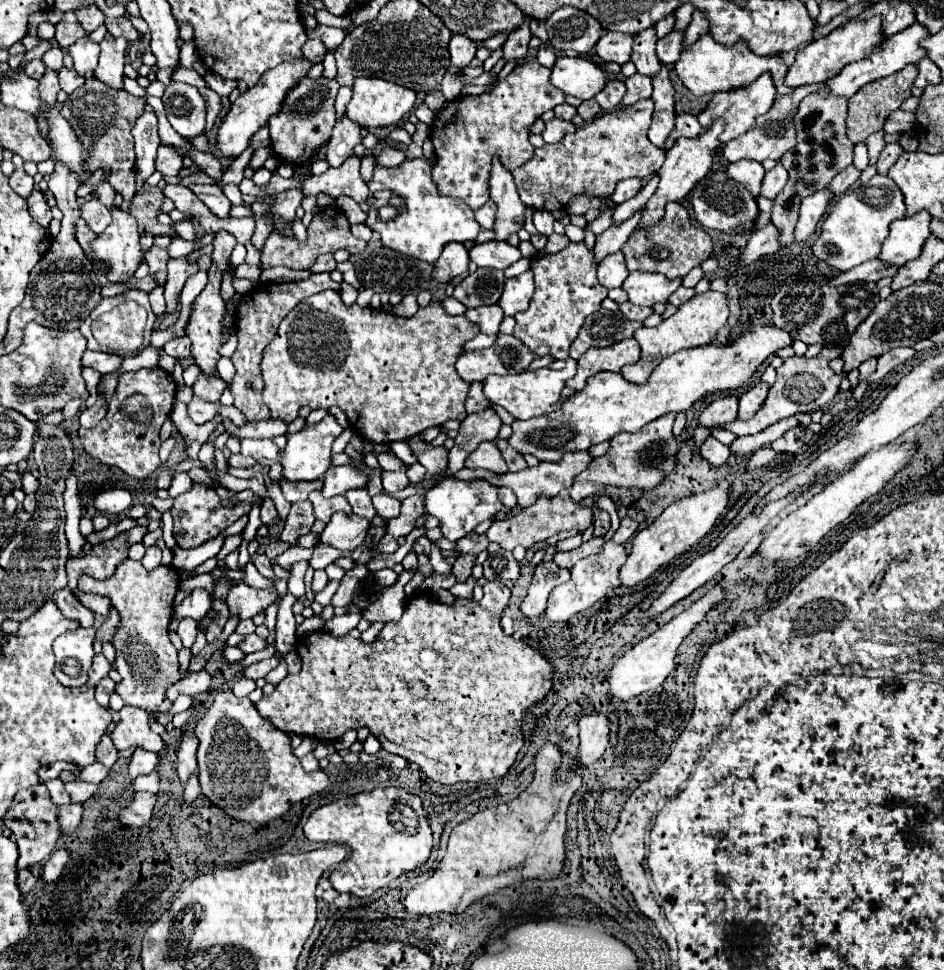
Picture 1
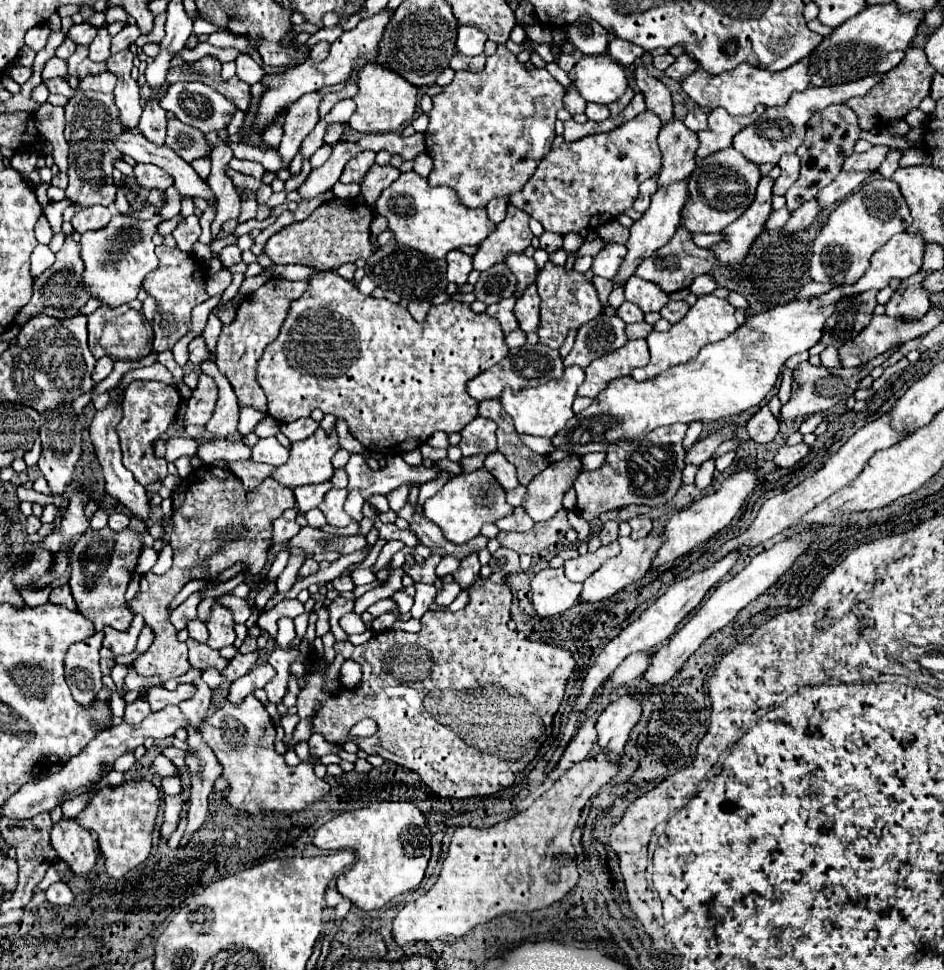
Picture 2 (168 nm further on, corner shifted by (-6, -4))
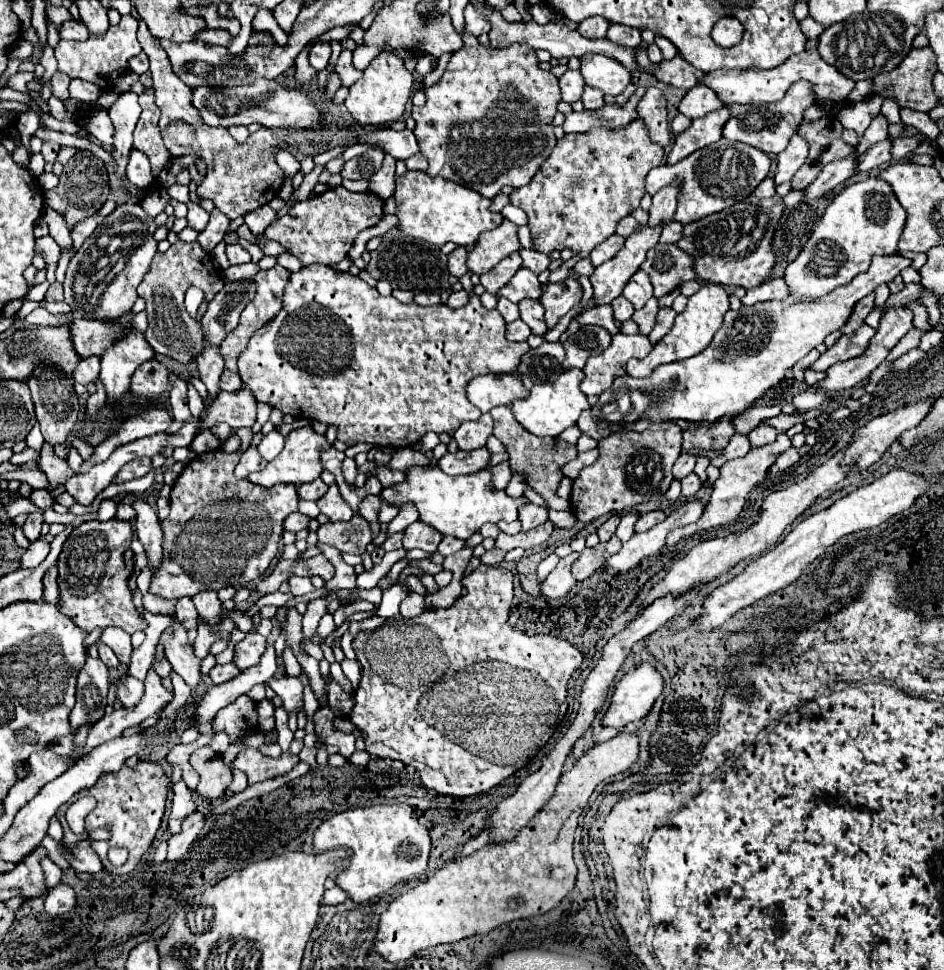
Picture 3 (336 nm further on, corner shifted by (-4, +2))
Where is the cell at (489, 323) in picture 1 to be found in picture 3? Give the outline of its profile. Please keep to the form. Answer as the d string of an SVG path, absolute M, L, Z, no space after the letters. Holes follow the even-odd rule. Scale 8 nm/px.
M497 297L497 311L503 315L503 319L505 319L507 323L519 319L519 309L517 309L517 305L511 303L511 301L507 301L505 297Z

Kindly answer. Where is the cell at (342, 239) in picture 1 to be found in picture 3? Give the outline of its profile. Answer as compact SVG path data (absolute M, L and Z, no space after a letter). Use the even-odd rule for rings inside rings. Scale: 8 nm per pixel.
M329 187L325 193L293 205L287 211L287 215L275 219L265 229L265 237L281 243L303 265L323 263L335 267L339 261L347 257L357 235L363 229L377 225L381 217L383 217L383 201L377 195L369 191L351 193L345 187Z

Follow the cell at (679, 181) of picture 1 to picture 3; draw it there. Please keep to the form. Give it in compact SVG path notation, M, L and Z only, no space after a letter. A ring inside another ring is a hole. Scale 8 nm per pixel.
M641 225L635 233L631 233L625 241L625 247L613 261L607 261L599 267L595 267L591 275L591 285L595 289L595 305L611 303L617 295L621 295L625 283L633 277L633 273L641 267L645 261L647 251L657 245L661 237L663 225Z

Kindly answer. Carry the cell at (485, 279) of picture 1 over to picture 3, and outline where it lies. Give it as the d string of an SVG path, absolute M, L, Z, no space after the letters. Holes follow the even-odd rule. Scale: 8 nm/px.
M513 253L507 259L503 259L499 265L495 265L491 271L483 273L479 277L481 279L481 285L485 287L485 291L497 295L499 289L505 287L509 283L509 279L517 273L519 267L521 267L521 257L519 257L519 253Z

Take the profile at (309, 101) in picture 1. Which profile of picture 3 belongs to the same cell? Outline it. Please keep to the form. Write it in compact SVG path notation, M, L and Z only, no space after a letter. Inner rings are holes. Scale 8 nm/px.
M343 51L341 53L335 71L337 71L343 87L351 87L357 79L361 79L361 71L353 69L353 65L351 65L351 51Z

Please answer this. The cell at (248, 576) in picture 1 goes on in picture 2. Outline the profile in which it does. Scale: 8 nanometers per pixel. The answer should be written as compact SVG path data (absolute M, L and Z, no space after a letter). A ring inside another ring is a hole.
M213 605L205 625L209 629L207 645L211 649L221 649L221 647L227 647L227 645L235 643L235 637L237 637L235 629L233 629L235 621L233 621L233 615L231 615L231 611L227 607Z

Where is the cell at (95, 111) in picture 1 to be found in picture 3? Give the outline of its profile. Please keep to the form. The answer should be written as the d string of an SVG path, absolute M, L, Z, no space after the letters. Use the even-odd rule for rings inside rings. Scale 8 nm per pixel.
M77 149L77 153L63 167L63 177L59 177L59 185L51 191L45 191L45 205L63 213L67 227L73 229L77 221L97 213L101 205L109 199L109 193L111 193L111 187L109 187L109 175L107 175L105 163L97 159L91 151Z

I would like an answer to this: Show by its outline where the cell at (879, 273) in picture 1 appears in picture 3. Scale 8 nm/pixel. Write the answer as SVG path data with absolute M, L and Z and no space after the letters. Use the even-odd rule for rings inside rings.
M773 279L773 281L765 281L763 285L748 289L745 296L741 299L743 305L751 306L755 303L769 301L769 299L783 299L785 295L791 295L787 291L787 283L783 279Z

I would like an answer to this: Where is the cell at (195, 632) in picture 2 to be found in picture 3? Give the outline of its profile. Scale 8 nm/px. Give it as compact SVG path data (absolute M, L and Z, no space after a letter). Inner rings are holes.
M181 597L181 599L177 601L175 617L177 617L177 621L179 621L185 629L195 629L195 627L197 627L197 609L195 609L191 597Z

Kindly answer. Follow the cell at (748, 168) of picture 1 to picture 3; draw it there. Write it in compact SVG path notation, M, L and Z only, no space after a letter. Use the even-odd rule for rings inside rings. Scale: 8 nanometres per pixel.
M767 177L751 193L751 197L747 197L747 201L741 201L733 205L733 209L725 209L713 217L703 217L693 225L685 225L683 239L677 245L695 257L695 271L699 279L751 289L761 285L775 265L771 237L781 213L783 201L775 193L773 179Z

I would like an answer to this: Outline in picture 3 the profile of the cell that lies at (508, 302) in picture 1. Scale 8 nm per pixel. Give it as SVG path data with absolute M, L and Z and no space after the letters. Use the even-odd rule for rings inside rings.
M523 299L519 303L519 311L521 311L521 319L529 325L529 329L535 335L545 335L547 333L547 327L545 327L545 321L543 321L543 305L539 301Z

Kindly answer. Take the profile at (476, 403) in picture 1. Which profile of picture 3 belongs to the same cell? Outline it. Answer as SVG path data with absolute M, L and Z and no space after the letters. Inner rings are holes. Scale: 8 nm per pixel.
M501 405L501 407L491 409L489 413L491 413L493 421L495 421L495 431L493 431L493 435L505 445L505 449L507 449L507 453L509 453L511 471L513 471L513 473L519 473L521 477L525 477L527 485L529 485L533 491L537 491L537 493L549 503L551 509L567 511L567 509L569 509L569 503L567 503L565 499L559 499L559 497L557 497L557 487L559 487L559 483L561 483L561 479L563 479L563 473L561 473L563 465L569 463L573 457L577 457L575 445L569 445L569 443L565 443L565 441L559 439L559 453L557 453L557 439L553 439L553 437L543 437L543 449L541 449L541 437L537 437L537 435L525 431L525 429L517 423L517 419L513 417L513 413L511 413L509 407Z

